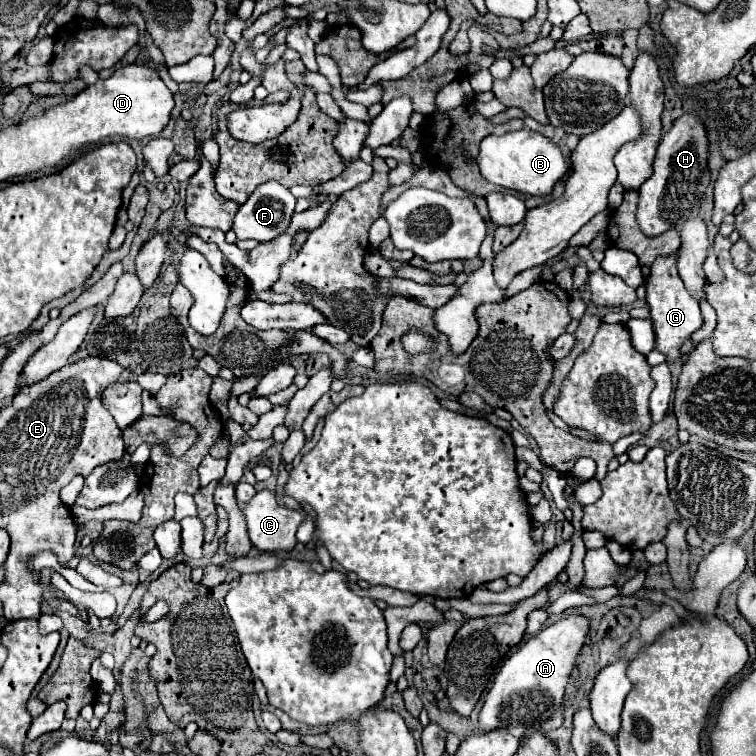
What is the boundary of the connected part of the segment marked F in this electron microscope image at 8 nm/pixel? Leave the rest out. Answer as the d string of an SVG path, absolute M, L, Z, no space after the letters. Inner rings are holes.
M265 182L249 196L249 200L245 204L241 204L241 208L237 210L235 220L233 220L233 230L239 236L239 240L253 238L257 242L269 242L271 238L285 232L293 210L295 210L293 194L277 182Z

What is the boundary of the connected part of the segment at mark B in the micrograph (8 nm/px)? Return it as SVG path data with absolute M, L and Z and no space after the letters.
M529 128L507 132L503 136L487 136L481 140L479 148L477 164L487 182L531 196L551 194L553 186L571 170L571 160L561 152L561 148L547 136Z

